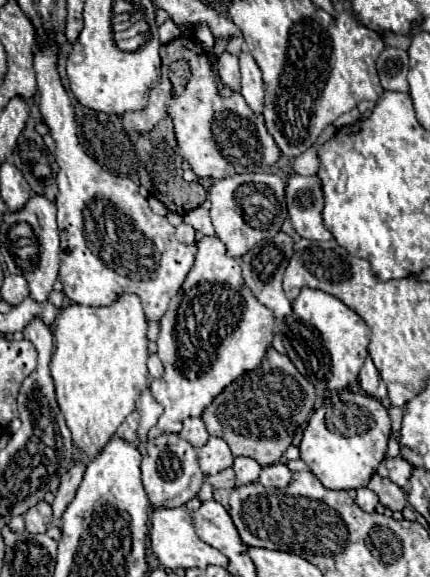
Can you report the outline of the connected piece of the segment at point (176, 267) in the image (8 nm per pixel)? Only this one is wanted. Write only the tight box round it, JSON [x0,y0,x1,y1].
[35,43,195,319]

